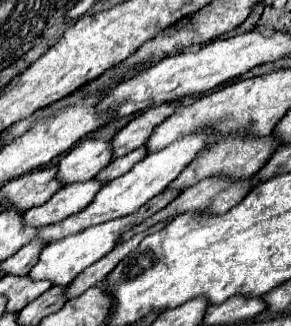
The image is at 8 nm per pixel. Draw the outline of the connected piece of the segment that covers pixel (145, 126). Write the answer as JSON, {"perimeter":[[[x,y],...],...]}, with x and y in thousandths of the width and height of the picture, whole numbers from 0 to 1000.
{"perimeter":[[[557,319],[536,331],[515,331],[502,344],[488,344],[481,356],[467,356],[460,368],[447,368],[392,423],[385,423],[385,485],[419,485],[440,466],[481,454],[502,442],[509,417],[522,411],[522,399],[564,368],[577,362],[577,350],[598,344],[598,319]]]}

